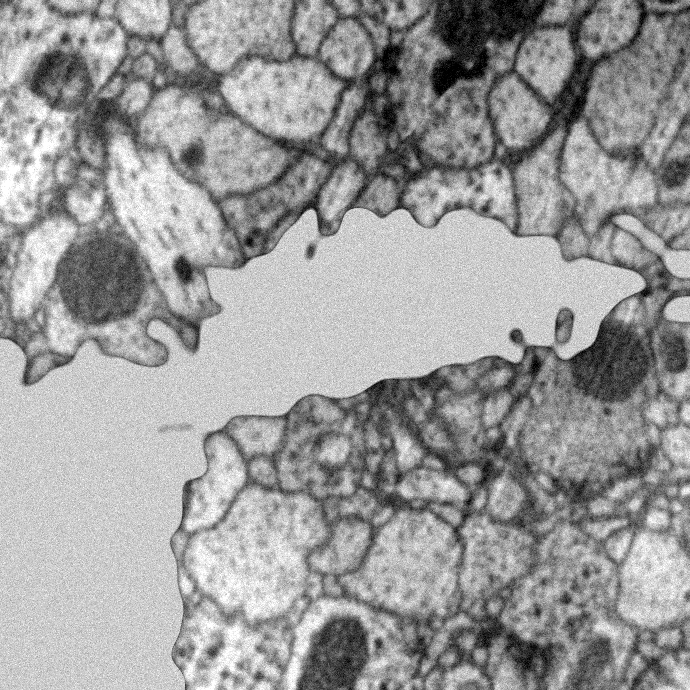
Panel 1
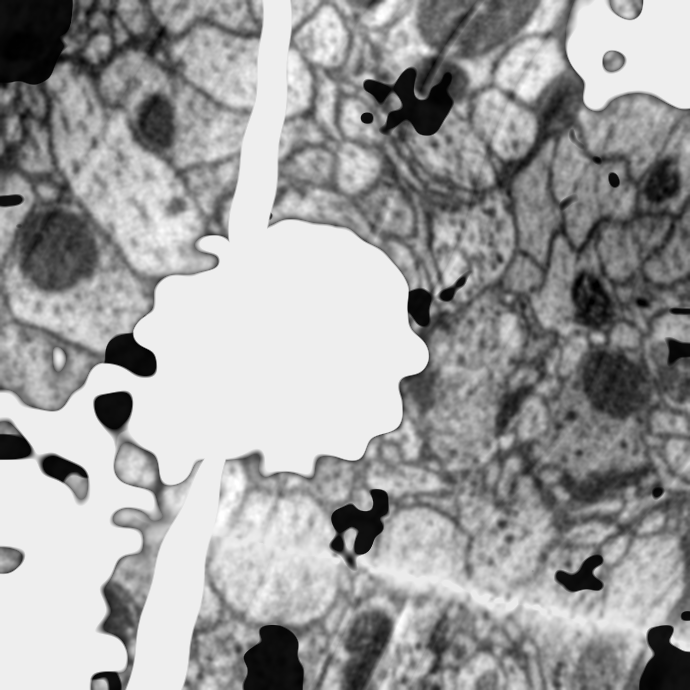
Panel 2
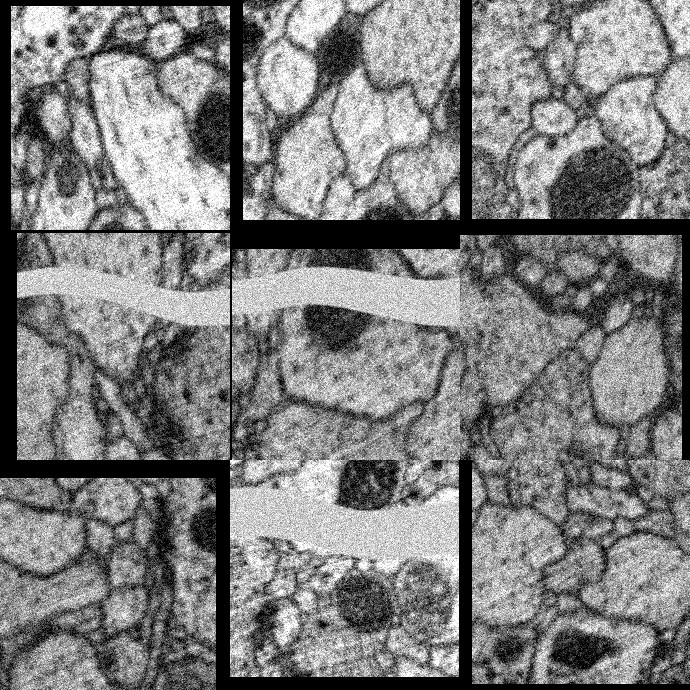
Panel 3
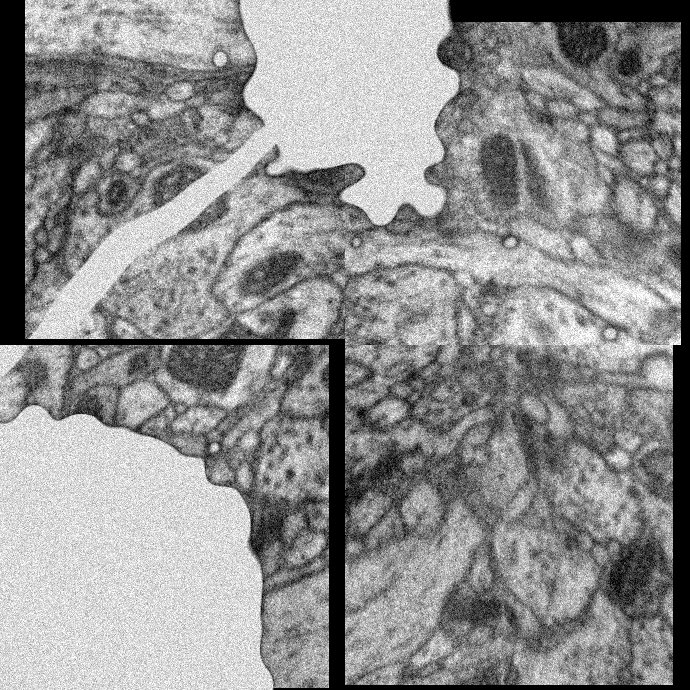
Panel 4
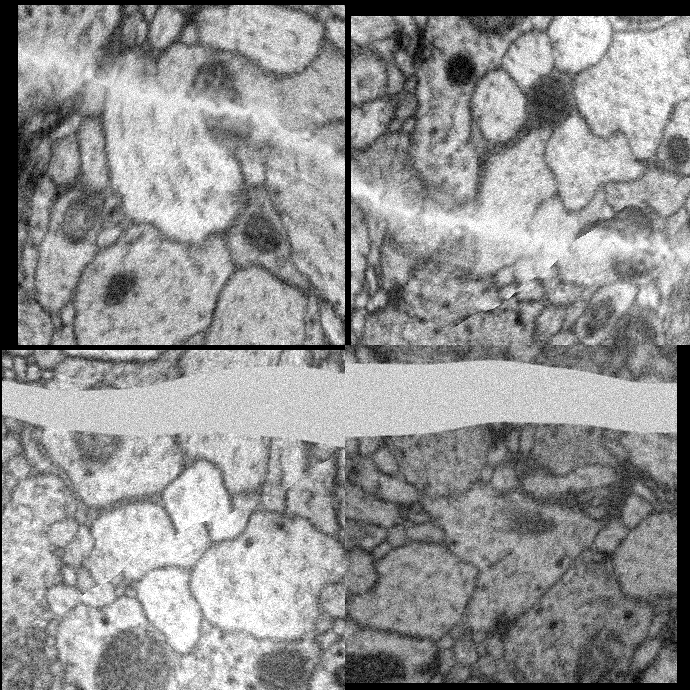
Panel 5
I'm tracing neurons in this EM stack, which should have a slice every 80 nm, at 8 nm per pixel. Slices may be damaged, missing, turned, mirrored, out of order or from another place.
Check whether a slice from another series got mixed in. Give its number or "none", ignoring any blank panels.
4

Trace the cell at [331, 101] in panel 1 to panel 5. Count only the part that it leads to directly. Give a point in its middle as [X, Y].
[279, 39]

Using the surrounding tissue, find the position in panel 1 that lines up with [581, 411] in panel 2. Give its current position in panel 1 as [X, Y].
[568, 392]

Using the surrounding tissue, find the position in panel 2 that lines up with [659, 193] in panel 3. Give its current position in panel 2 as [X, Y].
[223, 659]

